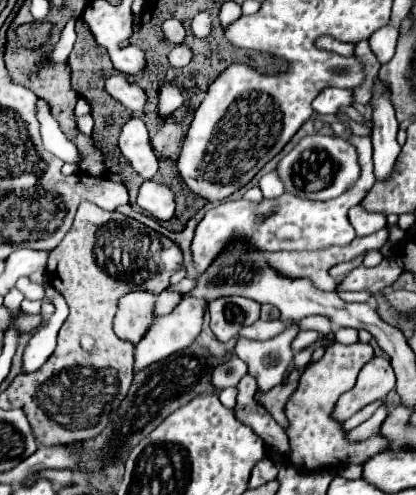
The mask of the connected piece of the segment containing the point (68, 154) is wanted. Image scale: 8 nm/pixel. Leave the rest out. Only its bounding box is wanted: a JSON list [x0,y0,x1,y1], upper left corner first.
[36,97,80,165]

